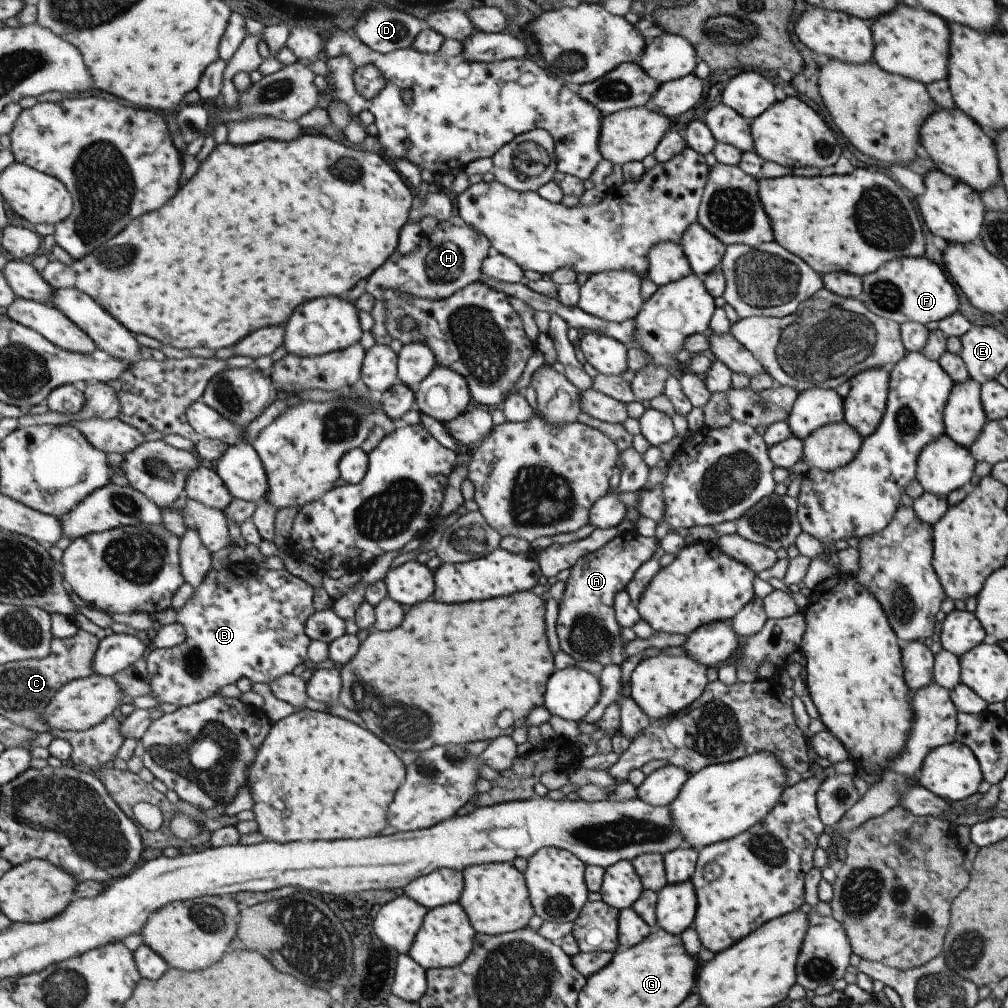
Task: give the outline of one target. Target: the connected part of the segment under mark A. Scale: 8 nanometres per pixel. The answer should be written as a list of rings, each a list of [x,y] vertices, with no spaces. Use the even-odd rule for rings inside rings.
[[[635,529],[619,533],[598,550],[583,554],[570,569],[565,580],[563,596],[558,600],[555,632],[558,648],[575,660],[593,661],[601,666],[620,666],[628,657],[626,641],[621,638],[615,621],[613,600],[617,592],[625,590],[635,571],[657,550],[656,537],[644,538]]]

